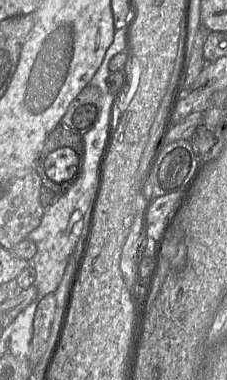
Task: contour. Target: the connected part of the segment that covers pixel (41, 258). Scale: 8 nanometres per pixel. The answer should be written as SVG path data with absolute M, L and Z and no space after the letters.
M124 28L115 31L114 39L108 48L104 60L96 71L89 84L100 89L101 110L94 127L82 135L84 153L79 173L67 189L49 208L44 210L42 220L27 236L36 246L36 254L31 260L31 265L36 272L34 286L38 292L38 300L48 294L54 294L60 285L76 244L81 236L82 229L87 225L88 212L90 210L91 197L98 181L100 162L104 154L108 136L114 128L112 119L112 108L115 105L118 94L113 94L107 86L107 78L110 74L109 62L118 53L124 52L127 48L126 32Z

